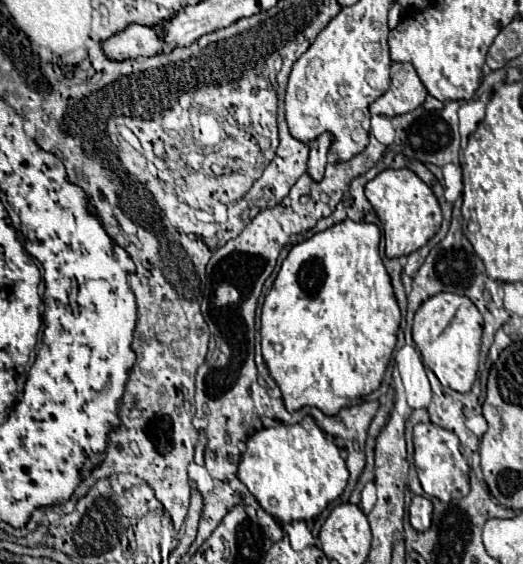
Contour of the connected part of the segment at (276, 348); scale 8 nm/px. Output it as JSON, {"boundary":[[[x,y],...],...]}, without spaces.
{"boundary":[[[347,219],[297,243],[283,261],[261,313],[263,359],[269,375],[283,393],[287,411],[293,413],[309,405],[321,409],[325,415],[337,415],[351,401],[377,391],[397,343],[399,321],[401,311],[379,257],[377,225]]]}

